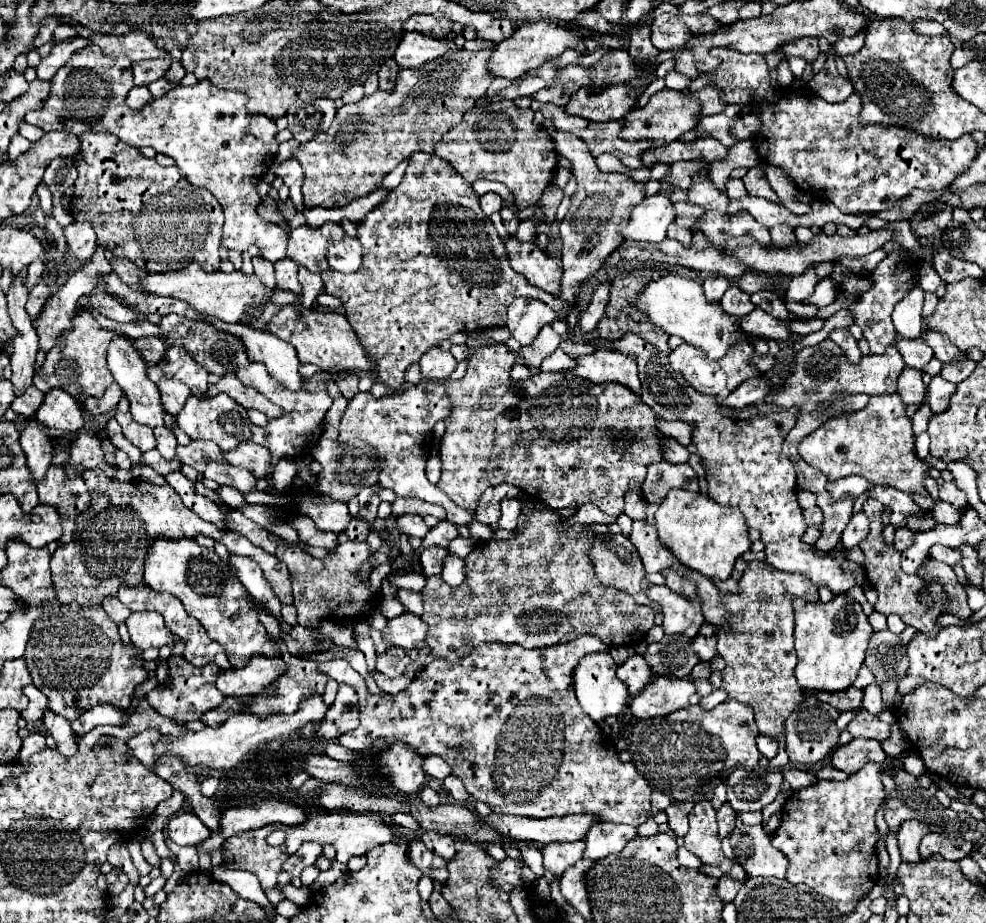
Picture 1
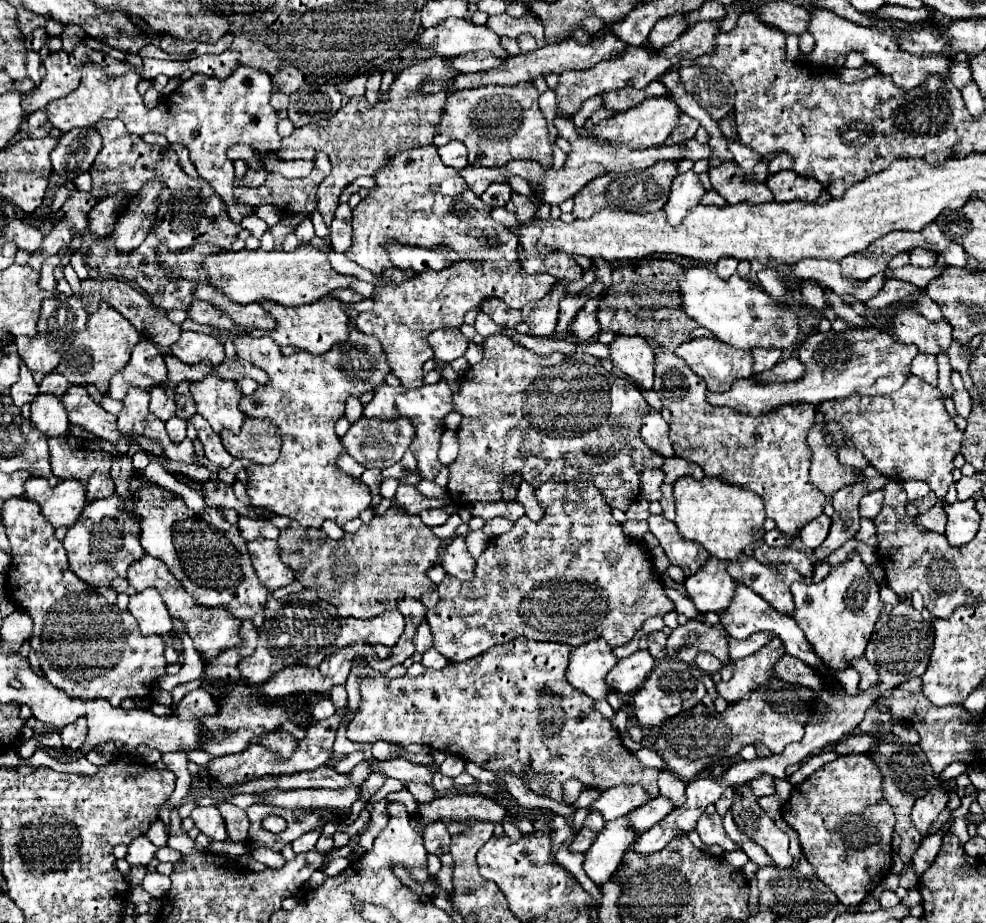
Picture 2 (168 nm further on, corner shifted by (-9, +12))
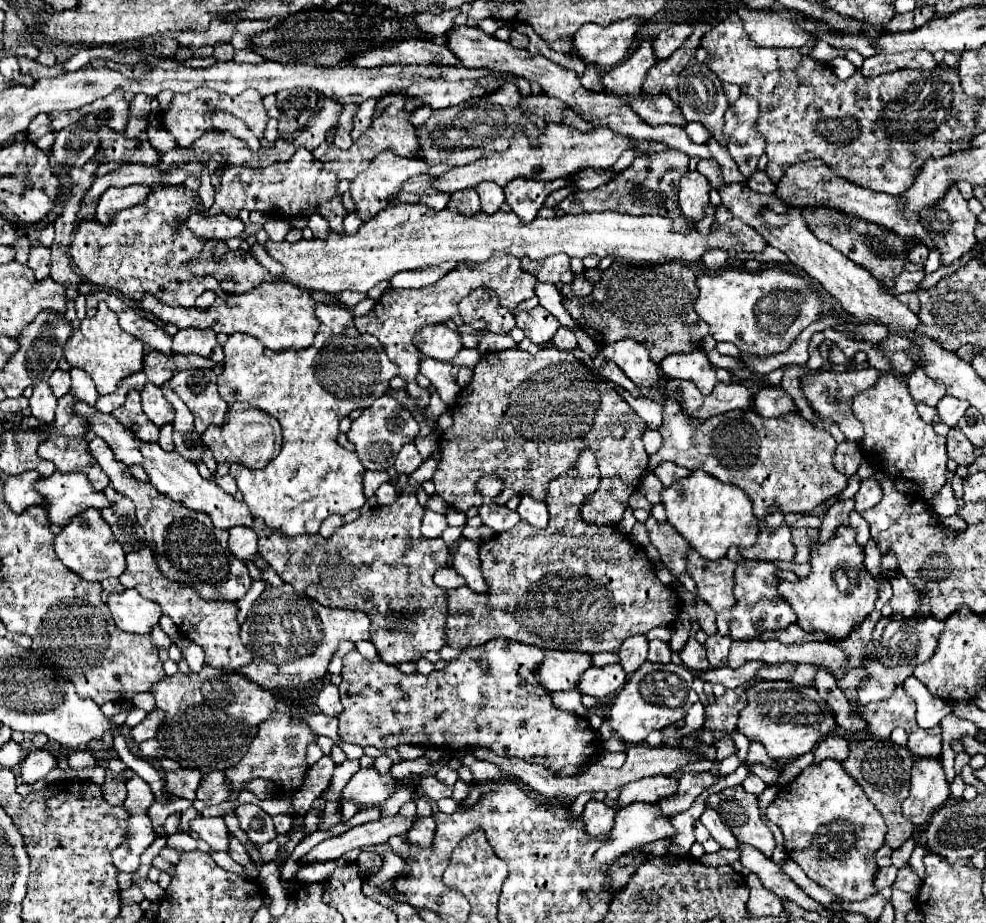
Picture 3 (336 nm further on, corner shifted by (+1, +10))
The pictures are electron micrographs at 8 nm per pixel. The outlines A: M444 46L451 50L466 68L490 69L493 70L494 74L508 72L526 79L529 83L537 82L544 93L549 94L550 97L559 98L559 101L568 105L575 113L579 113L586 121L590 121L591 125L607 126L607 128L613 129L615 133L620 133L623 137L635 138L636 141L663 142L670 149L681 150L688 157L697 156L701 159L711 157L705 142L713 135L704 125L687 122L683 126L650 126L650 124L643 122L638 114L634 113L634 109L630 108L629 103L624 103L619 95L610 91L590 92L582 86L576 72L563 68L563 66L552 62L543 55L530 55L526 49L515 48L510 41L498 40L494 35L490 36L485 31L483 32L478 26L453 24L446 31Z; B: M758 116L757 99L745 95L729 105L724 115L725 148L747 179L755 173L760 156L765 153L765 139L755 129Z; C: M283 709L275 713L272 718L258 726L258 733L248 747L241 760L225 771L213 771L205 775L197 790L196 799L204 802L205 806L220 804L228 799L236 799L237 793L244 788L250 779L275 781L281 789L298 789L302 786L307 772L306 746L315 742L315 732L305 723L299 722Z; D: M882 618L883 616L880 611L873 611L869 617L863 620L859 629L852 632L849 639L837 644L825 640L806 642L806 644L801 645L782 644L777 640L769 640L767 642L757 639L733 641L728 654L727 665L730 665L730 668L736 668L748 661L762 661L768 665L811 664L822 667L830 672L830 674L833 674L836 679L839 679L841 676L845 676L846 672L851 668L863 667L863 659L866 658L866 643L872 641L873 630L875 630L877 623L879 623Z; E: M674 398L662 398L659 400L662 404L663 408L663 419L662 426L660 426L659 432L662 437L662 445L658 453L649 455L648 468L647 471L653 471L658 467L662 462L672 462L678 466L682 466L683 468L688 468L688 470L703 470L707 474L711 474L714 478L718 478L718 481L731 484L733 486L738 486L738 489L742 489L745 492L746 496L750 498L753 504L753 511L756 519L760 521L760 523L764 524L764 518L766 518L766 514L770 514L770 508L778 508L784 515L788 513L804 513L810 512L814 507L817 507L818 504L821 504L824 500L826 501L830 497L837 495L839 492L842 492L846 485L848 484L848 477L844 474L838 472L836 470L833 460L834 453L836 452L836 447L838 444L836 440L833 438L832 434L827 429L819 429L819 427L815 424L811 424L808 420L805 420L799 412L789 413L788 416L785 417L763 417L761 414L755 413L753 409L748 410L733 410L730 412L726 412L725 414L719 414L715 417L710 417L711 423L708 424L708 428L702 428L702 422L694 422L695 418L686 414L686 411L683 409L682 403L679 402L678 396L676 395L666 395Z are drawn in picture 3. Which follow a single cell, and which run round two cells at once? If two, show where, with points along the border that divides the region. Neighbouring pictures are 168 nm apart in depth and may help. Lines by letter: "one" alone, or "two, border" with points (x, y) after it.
A: two, border (683, 126), (683, 129), (694, 142), (704, 144)
B: one
C: two, border (225, 771), (227, 783), (231, 787), (231, 798)
D: two, border (836, 645), (845, 653), (848, 664), (851, 667)
E: one

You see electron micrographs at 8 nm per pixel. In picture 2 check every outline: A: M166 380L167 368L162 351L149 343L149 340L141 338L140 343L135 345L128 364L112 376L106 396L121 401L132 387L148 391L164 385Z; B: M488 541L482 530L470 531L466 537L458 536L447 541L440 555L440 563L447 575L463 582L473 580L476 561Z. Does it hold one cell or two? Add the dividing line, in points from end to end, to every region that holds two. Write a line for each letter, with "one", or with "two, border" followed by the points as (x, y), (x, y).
A: one
B: two, border (465, 537), (466, 547), (476, 559)

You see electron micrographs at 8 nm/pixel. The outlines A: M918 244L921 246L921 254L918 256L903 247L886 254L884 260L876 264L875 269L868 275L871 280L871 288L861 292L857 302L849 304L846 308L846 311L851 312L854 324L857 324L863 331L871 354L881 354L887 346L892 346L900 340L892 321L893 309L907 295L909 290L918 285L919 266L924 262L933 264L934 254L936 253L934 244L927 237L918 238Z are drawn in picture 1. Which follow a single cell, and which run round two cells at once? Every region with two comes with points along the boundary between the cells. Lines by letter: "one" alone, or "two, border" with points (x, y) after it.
A: one

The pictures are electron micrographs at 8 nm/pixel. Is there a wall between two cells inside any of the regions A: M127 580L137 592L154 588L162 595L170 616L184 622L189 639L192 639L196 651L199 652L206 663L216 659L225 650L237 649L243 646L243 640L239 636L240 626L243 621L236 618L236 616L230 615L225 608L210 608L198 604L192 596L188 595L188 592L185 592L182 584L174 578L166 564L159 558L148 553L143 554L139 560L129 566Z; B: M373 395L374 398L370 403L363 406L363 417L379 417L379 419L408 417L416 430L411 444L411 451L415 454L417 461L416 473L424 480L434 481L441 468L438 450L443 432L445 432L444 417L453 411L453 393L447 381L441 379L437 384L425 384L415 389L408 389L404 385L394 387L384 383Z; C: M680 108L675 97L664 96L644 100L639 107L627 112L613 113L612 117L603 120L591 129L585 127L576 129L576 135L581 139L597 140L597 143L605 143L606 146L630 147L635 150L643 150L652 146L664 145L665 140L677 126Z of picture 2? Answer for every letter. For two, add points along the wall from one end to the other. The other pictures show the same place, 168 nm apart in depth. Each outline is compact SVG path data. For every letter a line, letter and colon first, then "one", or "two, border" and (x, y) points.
A: one
B: one
C: one

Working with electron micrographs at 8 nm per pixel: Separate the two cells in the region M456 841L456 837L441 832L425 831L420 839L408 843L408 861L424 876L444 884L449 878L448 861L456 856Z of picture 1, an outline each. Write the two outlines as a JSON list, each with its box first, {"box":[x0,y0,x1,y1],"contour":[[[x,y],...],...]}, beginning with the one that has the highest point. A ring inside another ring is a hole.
[{"box":[420,831,456,861],"contour":[[[425,831],[420,839],[427,849],[449,861],[456,856],[456,837],[443,835],[441,832]]]},{"box":[406,839,448,884],"contour":[[[416,839],[414,842],[408,843],[407,847],[406,855],[408,861],[415,865],[424,876],[429,876],[429,878],[441,884],[444,884],[448,880],[448,861],[427,849],[421,839]]]}]

